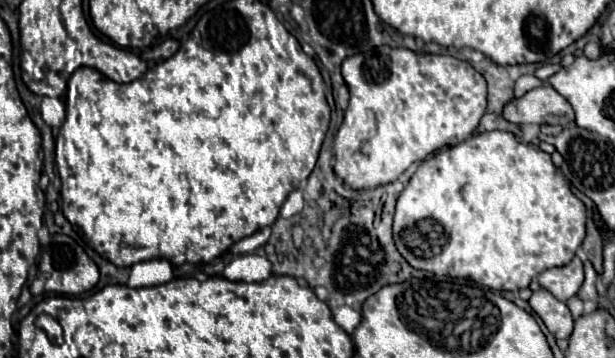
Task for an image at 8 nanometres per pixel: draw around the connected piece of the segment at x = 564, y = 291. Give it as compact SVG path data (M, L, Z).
M573 258L567 266L561 268L549 268L539 274L539 284L545 290L551 290L555 298L561 302L567 302L571 296L577 294L577 290L583 284L583 266L579 258Z

